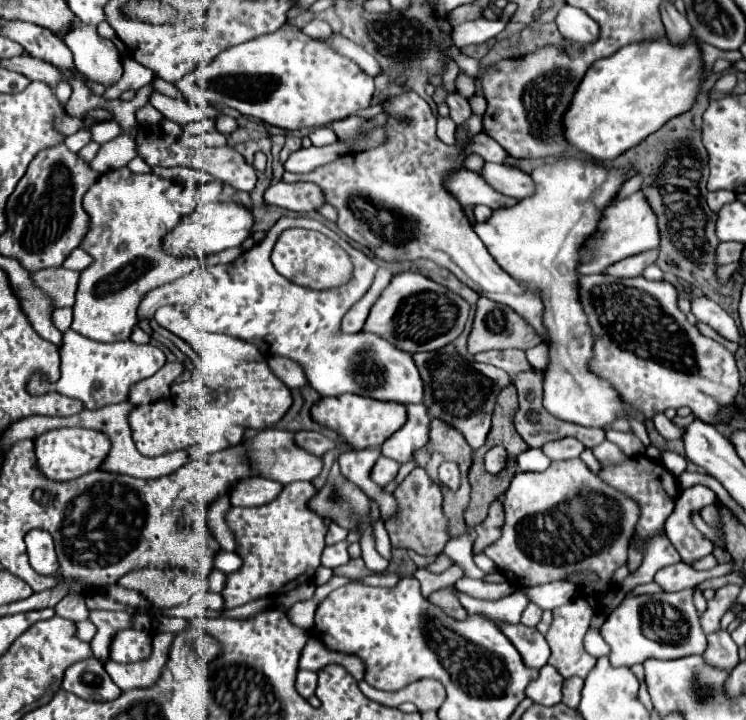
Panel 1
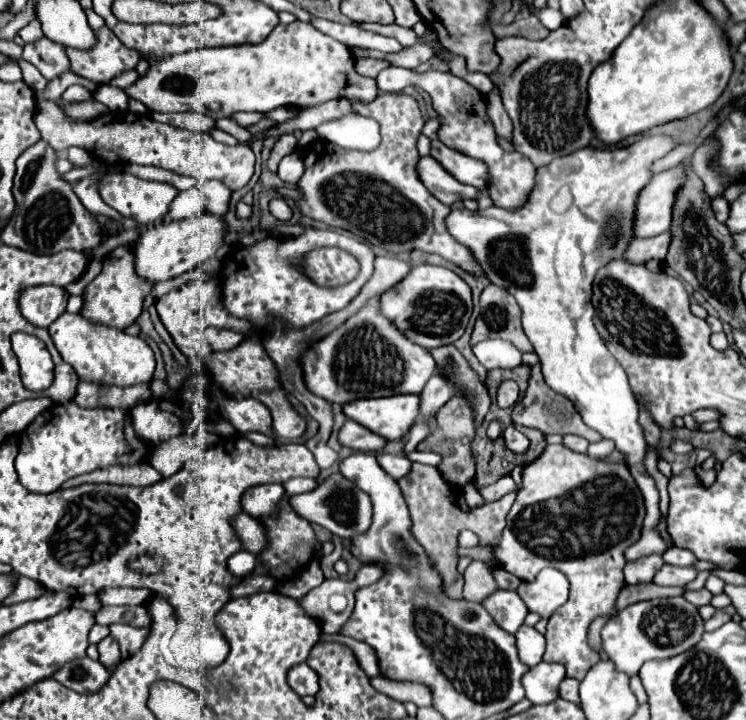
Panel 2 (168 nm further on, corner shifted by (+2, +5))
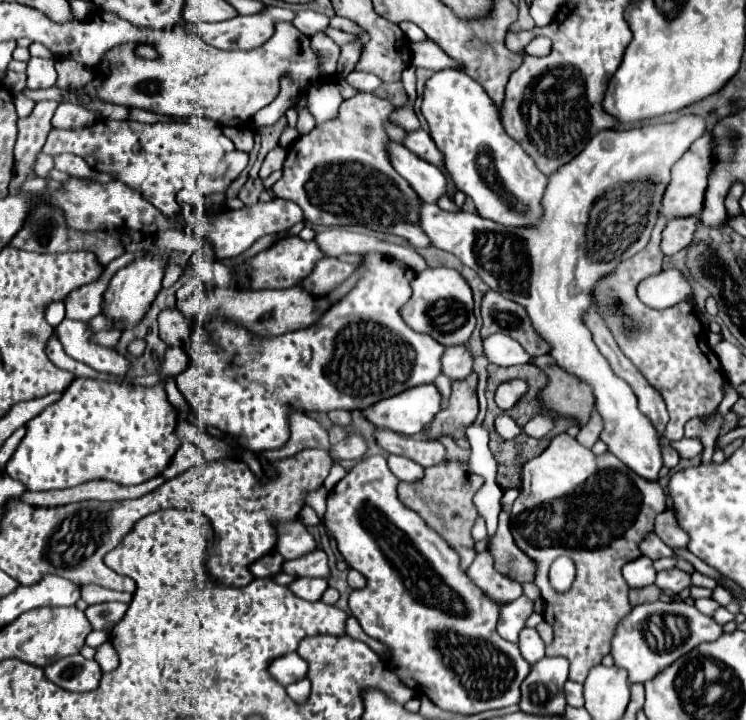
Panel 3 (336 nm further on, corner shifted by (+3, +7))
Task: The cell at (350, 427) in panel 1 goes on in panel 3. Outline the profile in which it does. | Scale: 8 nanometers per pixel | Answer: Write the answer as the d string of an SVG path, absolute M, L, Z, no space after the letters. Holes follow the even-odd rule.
M422 384L372 404L370 408L362 410L362 416L378 428L390 428L392 432L412 436L432 422L438 410L440 394L436 386Z

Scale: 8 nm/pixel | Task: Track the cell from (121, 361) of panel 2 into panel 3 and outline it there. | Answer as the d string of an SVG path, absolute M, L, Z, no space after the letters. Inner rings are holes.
M64 318L64 322L58 324L56 334L58 334L58 340L62 342L64 352L70 358L84 362L98 372L124 376L132 368L130 360L120 352L116 352L114 348L106 348L92 342L92 330L88 322Z

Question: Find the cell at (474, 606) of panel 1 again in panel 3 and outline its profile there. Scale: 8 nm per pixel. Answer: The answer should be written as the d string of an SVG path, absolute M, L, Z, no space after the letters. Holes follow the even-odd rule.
M526 596L502 604L498 618L498 634L510 642L518 642L518 634L524 628L530 614L532 614L532 600L528 600Z

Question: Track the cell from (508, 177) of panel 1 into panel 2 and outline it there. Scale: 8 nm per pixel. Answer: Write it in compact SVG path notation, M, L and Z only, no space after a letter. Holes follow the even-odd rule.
M431 140L431 158L439 160L439 164L445 164L459 182L471 184L479 190L487 188L487 166L483 162L459 154L441 144L439 140Z

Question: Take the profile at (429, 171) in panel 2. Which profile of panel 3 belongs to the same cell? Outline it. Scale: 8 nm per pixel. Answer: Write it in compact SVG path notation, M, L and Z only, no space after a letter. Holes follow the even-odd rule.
M390 142L390 158L398 174L410 182L410 186L424 202L436 204L442 196L446 196L448 178L440 168L418 158L406 146L396 142Z

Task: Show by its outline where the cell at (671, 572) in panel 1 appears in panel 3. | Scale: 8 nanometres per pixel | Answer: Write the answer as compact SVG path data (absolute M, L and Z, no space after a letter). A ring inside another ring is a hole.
M678 568L658 572L658 574L656 574L656 586L660 586L662 590L670 590L670 592L678 594L678 592L682 592L684 588L690 586L690 574L688 574L688 572L682 572L682 570L678 570Z

